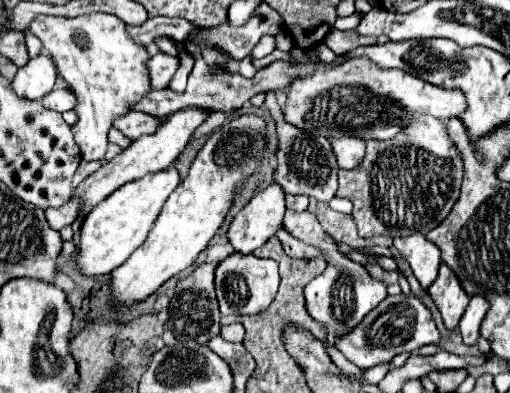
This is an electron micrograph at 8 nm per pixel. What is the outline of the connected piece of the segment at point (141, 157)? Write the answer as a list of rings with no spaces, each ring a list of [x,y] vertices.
[[[185,108],[185,110],[179,110],[179,112],[171,114],[165,122],[161,122],[159,128],[153,134],[145,134],[145,136],[133,140],[113,160],[105,160],[103,166],[95,174],[91,174],[87,180],[83,180],[73,190],[73,196],[81,196],[81,216],[91,212],[91,208],[95,208],[101,200],[105,200],[121,184],[137,180],[137,178],[145,176],[147,172],[157,172],[157,170],[169,168],[169,164],[173,164],[185,152],[185,148],[191,142],[195,130],[209,118],[209,114],[211,114],[211,110],[207,110],[207,108]]]

